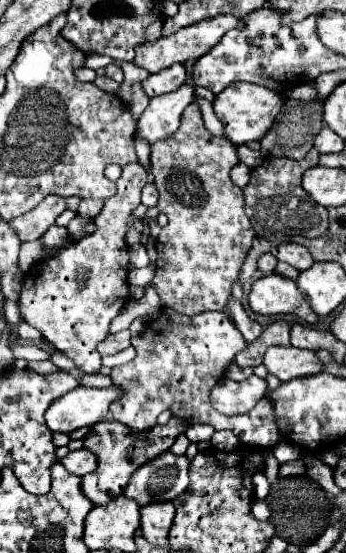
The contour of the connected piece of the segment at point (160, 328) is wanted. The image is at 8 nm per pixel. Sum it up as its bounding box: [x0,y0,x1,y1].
[110,308,282,448]

